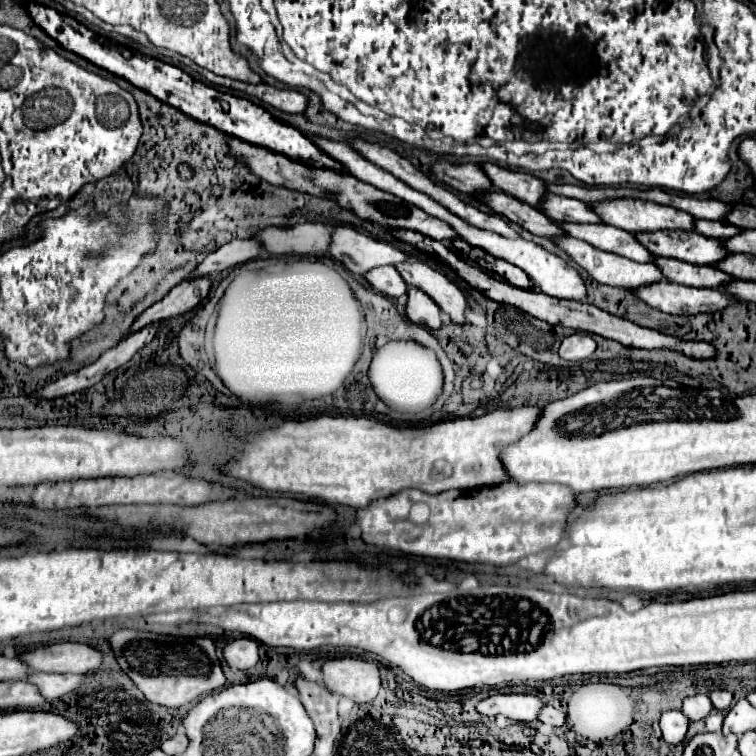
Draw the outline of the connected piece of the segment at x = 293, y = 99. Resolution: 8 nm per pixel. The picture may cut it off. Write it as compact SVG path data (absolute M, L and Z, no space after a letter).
M289 89L289 113L303 113L307 107L307 99L299 91Z

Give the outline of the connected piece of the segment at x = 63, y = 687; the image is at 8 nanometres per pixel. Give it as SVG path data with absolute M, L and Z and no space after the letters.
M33 673L33 677L29 677L29 681L33 681L41 693L45 693L45 697L49 699L59 699L63 695L69 695L73 691L79 689L83 677L81 675L49 675L49 673Z

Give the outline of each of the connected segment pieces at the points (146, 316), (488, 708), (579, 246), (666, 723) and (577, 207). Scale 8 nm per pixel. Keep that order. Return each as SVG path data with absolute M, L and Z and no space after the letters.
M195 277L193 281L191 279L181 281L161 301L157 301L145 313L141 313L141 317L133 323L133 331L141 329L143 325L191 311L207 297L209 289L211 289L211 277Z
M491 695L477 705L477 711L483 715L505 715L513 721L533 723L539 719L545 703L535 695Z
M565 237L565 241L557 241L553 239L563 251L567 251L567 255L579 265L583 267L595 281L599 283L605 283L605 285L617 285L617 287L623 287L623 289L639 289L639 287L645 287L645 285L653 285L653 283L661 283L661 281L667 281L667 277L661 273L661 269L653 263L637 263L637 261L629 261L629 259L623 259L623 257L617 257L613 253L605 253L605 251L599 251L599 249L593 249L589 247L585 241L579 241L579 239L573 239L573 237Z
M671 709L671 711L663 711L659 725L661 725L661 731L663 731L663 739L671 745L677 745L685 739L689 719L681 711Z
M553 193L549 195L549 205L541 211L545 211L545 215L553 217L553 221L557 223L603 223L587 203Z

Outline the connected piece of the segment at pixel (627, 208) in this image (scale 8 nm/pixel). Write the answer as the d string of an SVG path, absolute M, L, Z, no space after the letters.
M605 201L605 205L593 205L605 223L625 229L629 233L653 233L653 231L693 231L695 217L651 201Z

